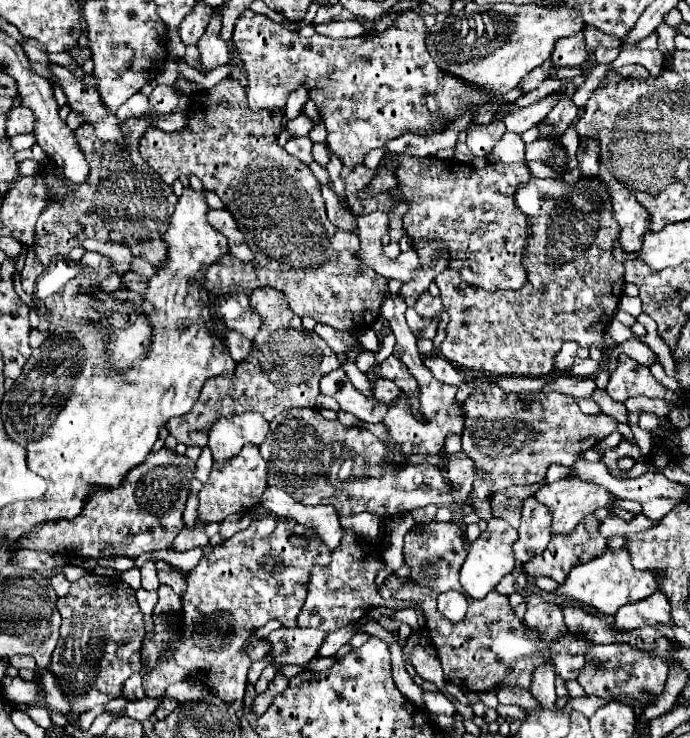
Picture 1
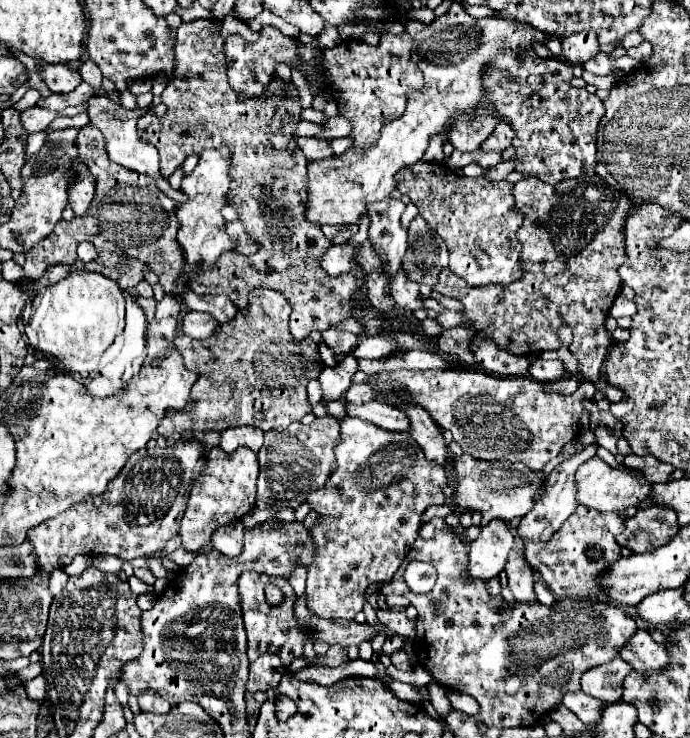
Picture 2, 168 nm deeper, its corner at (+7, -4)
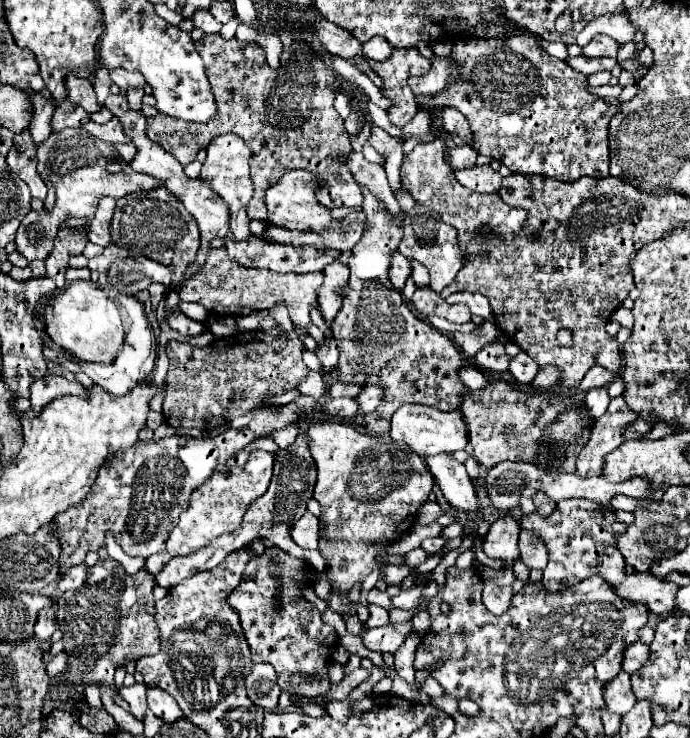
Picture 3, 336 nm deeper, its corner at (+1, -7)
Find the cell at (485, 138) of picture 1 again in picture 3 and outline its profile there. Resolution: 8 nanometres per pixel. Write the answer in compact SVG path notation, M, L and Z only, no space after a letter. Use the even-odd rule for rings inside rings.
M443 108L441 110L441 122L443 122L443 130L457 134L461 138L469 138L471 130L469 124L465 120L465 116L461 116L461 112L457 108Z

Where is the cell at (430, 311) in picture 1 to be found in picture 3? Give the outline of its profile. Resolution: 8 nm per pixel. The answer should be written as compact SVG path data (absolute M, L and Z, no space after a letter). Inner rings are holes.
M391 252L391 268L389 268L389 280L395 290L401 290L405 286L405 278L411 274L409 260L399 252Z

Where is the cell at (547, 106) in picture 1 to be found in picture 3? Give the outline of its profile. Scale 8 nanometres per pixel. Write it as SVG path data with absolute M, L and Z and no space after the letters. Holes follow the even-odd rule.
M451 138L443 140L443 146L449 154L449 166L453 170L461 170L461 168L471 168L475 166L477 160L477 152L473 150L473 146L465 144L465 146L455 146L455 142Z

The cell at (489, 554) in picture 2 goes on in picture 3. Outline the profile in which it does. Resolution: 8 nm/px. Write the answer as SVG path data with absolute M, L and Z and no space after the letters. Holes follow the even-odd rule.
M505 514L495 520L483 542L485 554L491 558L499 558L505 564L513 564L513 560L519 558L519 530L521 526L511 514Z

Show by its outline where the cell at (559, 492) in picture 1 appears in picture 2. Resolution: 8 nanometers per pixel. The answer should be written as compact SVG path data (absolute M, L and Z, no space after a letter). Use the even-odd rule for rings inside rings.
M597 455L585 461L577 473L575 473L575 489L577 489L577 505L583 505L587 509L595 509L599 513L613 511L613 513L623 513L629 507L639 507L639 503L647 497L649 491L649 481L645 479L633 479L629 473L619 471L609 467L603 459Z

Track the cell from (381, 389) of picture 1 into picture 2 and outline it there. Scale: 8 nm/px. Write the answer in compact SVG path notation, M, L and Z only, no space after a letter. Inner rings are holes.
M363 381L363 383L353 383L353 385L349 387L349 391L345 393L343 399L345 399L345 401L353 401L353 403L367 403L367 401L377 399L377 389L375 389L371 383L367 383L367 381Z

